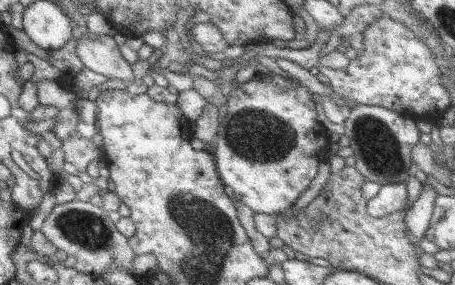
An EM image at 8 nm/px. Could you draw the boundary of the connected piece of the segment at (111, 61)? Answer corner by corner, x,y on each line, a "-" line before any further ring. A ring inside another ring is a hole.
81,32
77,37
77,56
87,70
102,74
107,80
122,80
126,86
134,82
132,66
125,60
123,48
118,47
112,37
95,35
95,39
86,39

